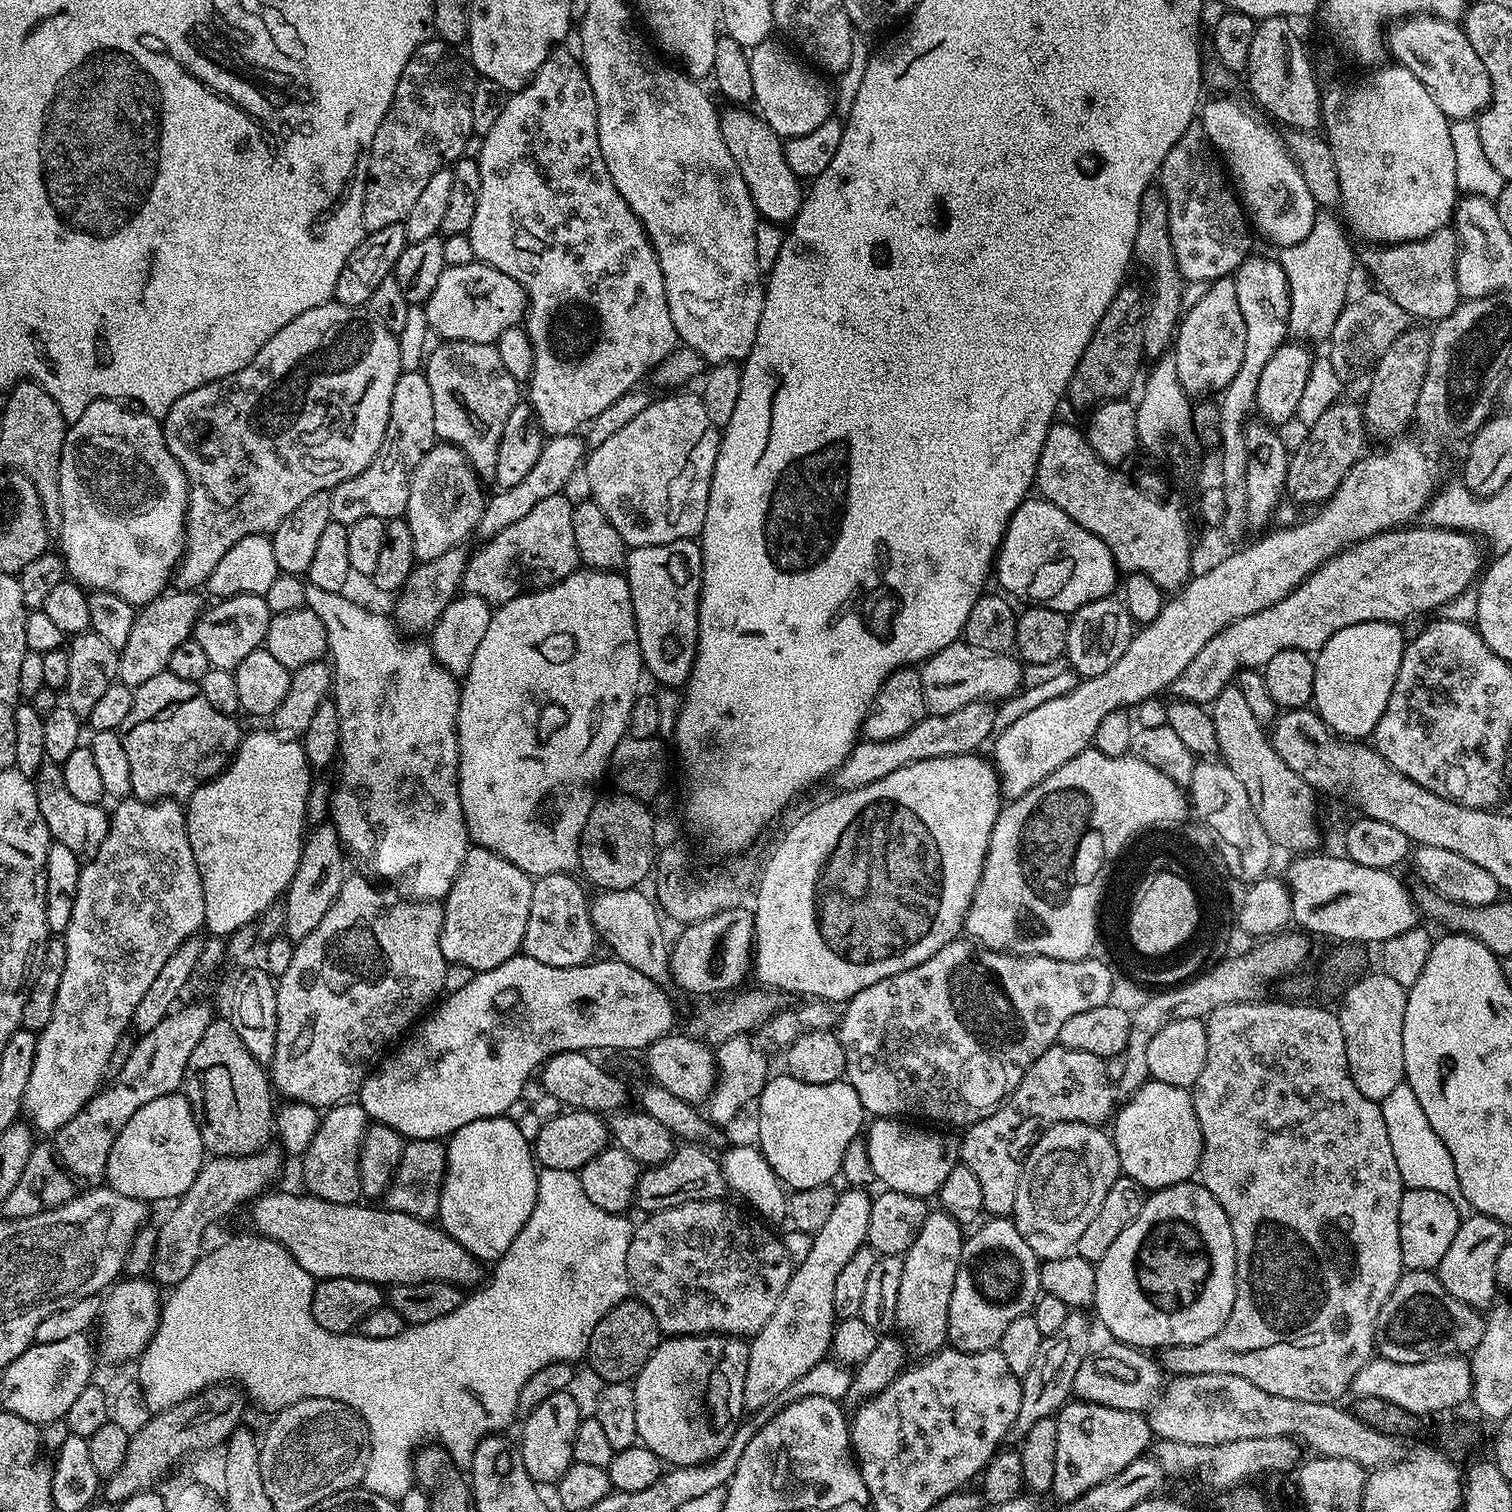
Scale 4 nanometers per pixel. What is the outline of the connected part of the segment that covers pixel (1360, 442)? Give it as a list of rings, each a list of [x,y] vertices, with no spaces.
[[[1347,398],[1341,399],[1332,404],[1307,432],[1308,437],[1301,442],[1300,449],[1291,453],[1284,486],[1287,495],[1292,495],[1298,503],[1320,506],[1336,493],[1342,478],[1346,478],[1348,471],[1365,455],[1363,407],[1359,403],[1351,404]]]

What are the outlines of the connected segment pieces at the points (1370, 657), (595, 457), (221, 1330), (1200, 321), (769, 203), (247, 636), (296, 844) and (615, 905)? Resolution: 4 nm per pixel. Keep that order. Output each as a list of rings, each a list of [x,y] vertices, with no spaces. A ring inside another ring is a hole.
[[[1390,620],[1346,626],[1346,630],[1338,630],[1315,653],[1312,704],[1337,736],[1363,741],[1375,733],[1378,718],[1382,718],[1390,702],[1404,657],[1406,636],[1400,633],[1400,628],[1399,623]]]
[[[690,390],[664,394],[661,400],[653,399],[636,418],[631,419],[602,443],[591,449],[586,456],[588,488],[591,499],[610,518],[614,530],[622,534],[629,549],[642,546],[669,544],[675,540],[699,537],[706,518],[706,502],[710,498],[710,482],[714,474],[714,462],[720,449],[721,429],[710,422],[706,406],[699,395]]]
[[[540,1168],[536,1181],[538,1182],[538,1190],[536,1191],[536,1205],[534,1210],[530,1214],[530,1218],[526,1222],[526,1226],[522,1226],[522,1230],[518,1234],[518,1238],[514,1238],[514,1242],[510,1242],[510,1250],[506,1250],[506,1254],[501,1258],[501,1260],[495,1261],[494,1267],[496,1268],[492,1272],[492,1281],[485,1286],[481,1292],[476,1292],[473,1296],[469,1295],[464,1299],[458,1306],[458,1310],[454,1310],[454,1314],[446,1314],[446,1318],[434,1318],[434,1322],[426,1322],[425,1324],[414,1324],[405,1327],[402,1334],[398,1334],[394,1338],[370,1338],[363,1334],[337,1334],[331,1332],[330,1330],[322,1330],[322,1326],[318,1326],[318,1322],[314,1322],[314,1314],[312,1313],[312,1299],[314,1298],[314,1290],[318,1283],[316,1277],[311,1276],[306,1270],[302,1270],[302,1266],[298,1266],[298,1262],[294,1259],[291,1254],[288,1253],[288,1249],[282,1247],[278,1242],[274,1242],[270,1238],[259,1234],[251,1234],[252,1236],[232,1236],[229,1238],[225,1244],[220,1244],[217,1246],[213,1252],[205,1251],[199,1262],[194,1266],[194,1270],[190,1270],[190,1274],[186,1274],[186,1278],[182,1278],[182,1282],[175,1285],[171,1289],[172,1292],[167,1294],[166,1299],[163,1301],[162,1307],[160,1309],[160,1324],[157,1326],[155,1335],[153,1335],[152,1340],[149,1342],[147,1347],[145,1347],[144,1352],[138,1357],[138,1364],[140,1364],[140,1375],[138,1375],[138,1381],[140,1383],[140,1388],[143,1390],[146,1398],[146,1403],[153,1414],[166,1410],[170,1406],[178,1406],[178,1402],[186,1402],[191,1396],[197,1396],[200,1392],[204,1392],[208,1388],[212,1388],[215,1384],[222,1384],[225,1382],[235,1382],[242,1389],[245,1397],[249,1401],[252,1400],[260,1408],[269,1408],[269,1413],[275,1414],[284,1408],[287,1404],[293,1404],[294,1402],[302,1402],[306,1398],[330,1398],[334,1402],[342,1402],[343,1404],[348,1404],[352,1408],[356,1409],[356,1413],[359,1416],[363,1416],[364,1423],[368,1425],[368,1441],[372,1444],[372,1453],[368,1459],[368,1465],[366,1466],[366,1474],[362,1481],[363,1487],[369,1488],[374,1494],[378,1494],[382,1498],[387,1500],[395,1500],[397,1502],[401,1501],[408,1490],[414,1487],[414,1457],[421,1447],[420,1444],[423,1440],[437,1440],[439,1447],[443,1451],[447,1452],[449,1456],[452,1457],[453,1464],[461,1470],[468,1470],[472,1467],[472,1459],[474,1458],[474,1450],[480,1445],[481,1440],[485,1436],[490,1436],[493,1434],[500,1434],[505,1431],[504,1427],[511,1422],[512,1419],[517,1419],[518,1413],[516,1407],[518,1406],[518,1394],[522,1394],[522,1386],[526,1386],[526,1378],[530,1378],[530,1374],[535,1374],[536,1371],[542,1370],[542,1366],[550,1366],[554,1362],[562,1362],[563,1364],[569,1362],[577,1362],[576,1360],[583,1361],[588,1354],[588,1347],[590,1346],[590,1334],[594,1334],[594,1326],[598,1326],[598,1322],[602,1322],[602,1318],[606,1318],[606,1314],[610,1310],[614,1310],[614,1306],[618,1306],[622,1301],[629,1299],[630,1296],[630,1285],[628,1282],[628,1271],[626,1270],[626,1254],[630,1250],[630,1242],[632,1241],[632,1234],[634,1231],[633,1221],[628,1221],[629,1218],[624,1214],[617,1214],[614,1212],[607,1212],[606,1210],[598,1210],[598,1206],[594,1206],[594,1202],[590,1202],[590,1198],[586,1198],[586,1190],[582,1190],[582,1182],[580,1181],[579,1175],[576,1172],[571,1172],[570,1170],[550,1170],[549,1168]]]
[[[1235,279],[1211,281],[1206,294],[1202,294],[1202,298],[1198,298],[1198,302],[1194,302],[1194,306],[1181,315],[1174,335],[1178,382],[1182,382],[1184,395],[1189,398],[1208,398],[1211,392],[1223,392],[1234,374],[1238,374],[1245,350],[1246,322],[1242,322],[1242,310],[1238,310]]]
[[[728,106],[725,109],[720,112],[722,138],[750,190],[750,198],[757,213],[776,226],[787,225],[796,219],[800,209],[802,184],[792,173],[790,166],[786,166],[784,140],[755,111],[744,106]]]
[[[225,596],[217,599],[213,608],[205,607],[201,611],[199,620],[196,621],[196,631],[194,638],[198,646],[206,653],[206,658],[210,658],[213,668],[227,668],[235,670],[251,652],[261,647],[266,638],[266,630],[270,626],[274,613],[268,609],[263,596]]]
[[[275,730],[268,732],[252,732],[243,737],[240,741],[240,749],[232,757],[232,763],[215,776],[213,780],[203,784],[198,790],[194,790],[192,797],[186,802],[186,819],[188,821],[188,837],[190,838],[190,850],[194,850],[194,862],[198,866],[198,874],[202,878],[202,890],[204,891],[204,901],[206,902],[206,914],[204,915],[204,928],[212,931],[216,936],[231,938],[239,928],[246,928],[255,925],[264,911],[277,903],[287,893],[290,882],[298,870],[298,864],[302,858],[304,842],[306,839],[306,829],[308,823],[308,795],[314,783],[314,769],[309,764],[304,745],[299,739],[281,736]]]
[[[641,889],[626,891],[601,891],[591,899],[591,921],[597,935],[610,946],[618,960],[638,970],[655,982],[657,986],[671,981],[668,937],[664,934],[662,916],[656,902]],[[662,921],[662,922],[661,922]]]

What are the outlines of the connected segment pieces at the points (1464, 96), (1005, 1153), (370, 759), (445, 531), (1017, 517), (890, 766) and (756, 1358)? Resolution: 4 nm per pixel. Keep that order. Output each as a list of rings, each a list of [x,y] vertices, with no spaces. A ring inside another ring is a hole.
[[[1427,14],[1405,16],[1387,29],[1386,48],[1397,56],[1393,57],[1403,68],[1426,86],[1426,90],[1430,90],[1434,102],[1438,102],[1438,110],[1442,110],[1449,121],[1479,117],[1492,101],[1490,74],[1486,74],[1482,58],[1478,58],[1474,46],[1470,46],[1470,38],[1466,38],[1459,23]]]
[[[1058,1042],[1044,1051],[1028,1067],[1020,1085],[994,1110],[994,1114],[990,1114],[990,1118],[982,1118],[977,1124],[968,1125],[963,1133],[964,1140],[959,1141],[960,1160],[973,1172],[982,1186],[984,1212],[992,1218],[1011,1217],[1014,1198],[1018,1198],[1018,1182],[1024,1169],[1024,1159],[1040,1133],[1056,1124],[1107,1125],[1114,1112],[1112,1100],[1114,1101],[1114,1083],[1107,1076],[1105,1057],[1086,1054],[1086,1050],[1063,1048]]]
[[[305,583],[306,607],[318,618],[322,618],[322,626],[326,626],[326,638],[328,639],[327,655],[330,657],[332,679],[334,681],[334,703],[340,719],[340,788],[332,793],[330,805],[330,823],[336,827],[336,833],[343,844],[345,853],[352,856],[361,864],[363,871],[369,877],[381,876],[384,880],[401,880],[408,884],[413,897],[417,900],[430,900],[433,902],[443,901],[447,896],[452,884],[458,878],[458,874],[464,865],[464,859],[470,847],[470,837],[466,818],[462,810],[462,798],[460,797],[460,743],[456,733],[456,719],[460,709],[461,685],[457,677],[447,672],[432,652],[431,643],[422,641],[420,638],[406,638],[405,633],[398,627],[391,615],[383,616],[380,612],[371,612],[360,604],[355,604],[344,592],[331,592],[322,590],[318,586]]]
[[[443,442],[433,444],[414,470],[408,487],[406,519],[410,534],[414,534],[417,561],[433,560],[438,554],[446,554],[446,550],[463,545],[463,540],[474,532],[486,503],[486,492],[480,489],[480,484],[481,477],[476,475],[460,448]]]
[[[1029,498],[1018,506],[1004,532],[996,554],[994,580],[1017,601],[1028,600],[1024,602],[1071,614],[1095,600],[1109,599],[1118,588],[1118,569],[1102,538],[1078,526],[1070,514],[1050,501]]]
[[[990,700],[970,702],[958,710],[950,710],[950,714],[925,714],[922,722],[918,722],[914,730],[902,734],[902,738],[894,738],[890,742],[861,739],[852,747],[852,753],[842,762],[842,766],[835,770],[834,781],[836,780],[837,789],[853,792],[870,782],[878,782],[878,778],[886,778],[886,774],[894,774],[894,770],[902,770],[902,766],[922,762],[926,758],[967,756],[975,753],[984,743],[987,745],[990,737],[997,731],[996,708],[997,705]]]
[[[845,1187],[836,1197],[834,1211],[830,1219],[822,1226],[822,1230],[814,1233],[812,1245],[804,1256],[804,1261],[797,1263],[792,1270],[790,1282],[786,1282],[786,1290],[782,1290],[782,1298],[778,1298],[778,1306],[774,1314],[770,1314],[770,1322],[762,1326],[748,1344],[748,1365],[746,1366],[746,1382],[742,1390],[745,1409],[749,1413],[758,1411],[762,1406],[774,1402],[790,1382],[798,1382],[806,1370],[818,1366],[818,1362],[829,1355],[832,1346],[832,1332],[838,1323],[834,1314],[834,1282],[838,1282],[838,1274],[842,1274],[842,1266],[850,1262],[857,1250],[865,1247],[870,1226],[870,1206],[872,1196],[863,1188]]]

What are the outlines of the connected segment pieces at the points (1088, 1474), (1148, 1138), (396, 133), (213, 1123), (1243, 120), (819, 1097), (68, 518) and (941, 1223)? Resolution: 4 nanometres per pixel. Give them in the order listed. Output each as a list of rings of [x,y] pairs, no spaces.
[[[1087,1400],[1068,1402],[1055,1414],[1058,1426],[1058,1448],[1054,1450],[1054,1482],[1050,1489],[1051,1495],[1057,1496],[1060,1504],[1068,1504],[1074,1498],[1086,1494],[1086,1490],[1094,1490],[1098,1482],[1106,1482],[1106,1478],[1114,1478],[1130,1462],[1148,1451],[1148,1445],[1153,1443],[1154,1437],[1148,1425],[1147,1415],[1126,1410],[1114,1410],[1110,1406],[1090,1404]]]
[[[1150,1078],[1121,1104],[1124,1105],[1121,1108],[1119,1105],[1110,1128],[1121,1173],[1134,1178],[1134,1182],[1146,1190],[1169,1188],[1191,1181],[1197,1175],[1204,1149],[1191,1091]]]
[[[429,38],[419,50],[412,53],[402,74],[396,77],[394,98],[389,103],[388,112],[381,116],[378,130],[372,133],[372,147],[368,154],[368,180],[364,183],[364,205],[362,218],[368,232],[377,232],[386,226],[403,224],[410,214],[418,194],[422,194],[426,182],[434,178],[439,168],[451,166],[465,155],[468,139],[473,139],[472,131],[472,86],[473,77],[468,77],[469,69],[465,61],[455,56],[449,45],[436,38]]]
[[[213,1019],[206,1034],[202,1034],[202,1042],[190,1054],[182,1088],[196,1116],[205,1149],[212,1156],[249,1156],[269,1143],[268,1135],[274,1132],[274,1088],[265,1065],[250,1054],[231,1019]]]
[[[1220,94],[1215,98],[1203,105],[1198,124],[1222,161],[1255,235],[1276,244],[1277,249],[1302,242],[1310,234],[1310,226],[1314,226],[1318,206],[1306,186],[1306,178],[1302,178],[1302,170],[1288,152],[1285,137],[1279,136],[1267,119],[1260,120],[1238,101],[1231,100],[1231,95]]]
[[[787,1074],[773,1075],[760,1091],[759,1104],[756,1132],[760,1135],[760,1153],[780,1183],[792,1190],[835,1181],[846,1146],[861,1135],[866,1124],[866,1113],[858,1098],[858,1090],[854,1090],[854,1086],[844,1078],[811,1084]]]
[[[95,400],[82,410],[82,418],[67,425],[60,455],[62,526],[58,551],[64,557],[67,575],[81,588],[118,594],[133,606],[143,606],[159,599],[184,557],[188,479],[170,454],[161,421],[143,410],[131,412],[128,408],[115,400]]]
[[[942,1210],[929,1211],[926,1222],[922,1222],[922,1230],[918,1238],[914,1238],[914,1246],[905,1252],[902,1259],[902,1283],[898,1286],[898,1310],[896,1311],[896,1328],[904,1331],[906,1348],[916,1358],[927,1358],[934,1352],[945,1347],[948,1338],[948,1311],[950,1310],[950,1298],[954,1290],[954,1278],[958,1274],[960,1255],[965,1237],[960,1236],[962,1225],[950,1214]]]

